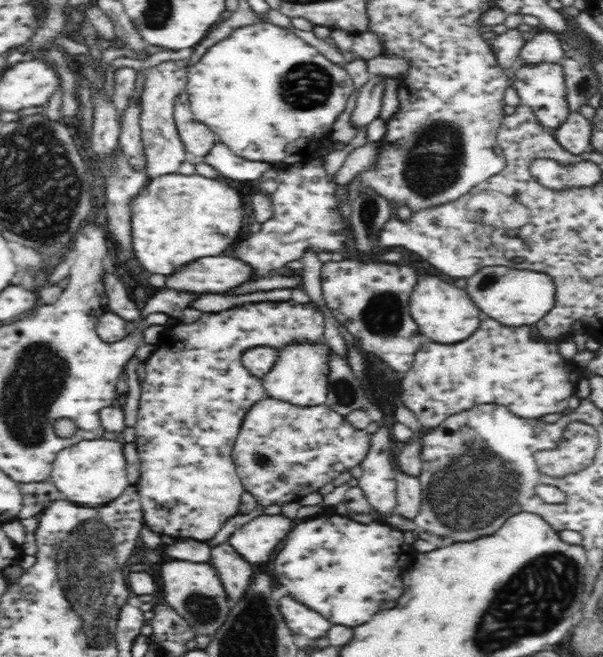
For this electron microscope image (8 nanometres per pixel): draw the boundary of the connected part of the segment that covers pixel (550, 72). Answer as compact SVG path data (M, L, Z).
M524 62L514 70L512 88L516 90L520 105L528 106L538 119L538 122L548 130L558 130L568 118L568 108L564 99L564 75L560 63Z

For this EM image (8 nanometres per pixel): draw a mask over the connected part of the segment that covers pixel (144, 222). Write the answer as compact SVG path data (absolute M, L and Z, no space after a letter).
M176 173L153 178L139 192L131 207L133 241L137 257L150 274L162 274L166 278L174 276L184 266L200 258L224 254L232 244L238 242L238 236L242 232L242 222L244 222L244 208L236 189L198 174Z

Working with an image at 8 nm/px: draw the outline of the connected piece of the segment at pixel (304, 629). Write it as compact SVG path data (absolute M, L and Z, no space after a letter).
M282 594L279 601L281 613L294 634L302 634L310 641L328 636L332 624L324 620L324 616L312 612L310 608L304 608L302 604L296 604L296 600L282 598Z

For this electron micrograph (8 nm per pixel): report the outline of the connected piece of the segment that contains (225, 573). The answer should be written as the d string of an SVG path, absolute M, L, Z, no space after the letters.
M228 542L212 546L212 566L219 573L228 598L236 599L242 596L250 585L252 564L246 562L244 556L238 554Z

